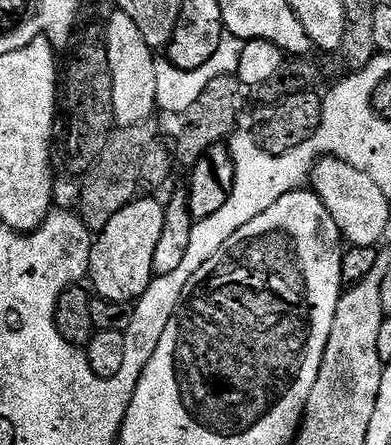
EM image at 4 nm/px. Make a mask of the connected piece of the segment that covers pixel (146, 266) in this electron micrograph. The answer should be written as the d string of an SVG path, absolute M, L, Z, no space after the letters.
M136 197L131 200L105 229L98 232L91 244L89 256L89 283L94 294L101 299L134 304L148 294L155 275L153 252L157 250L157 241L161 241L161 229L165 229L164 204L155 199Z

